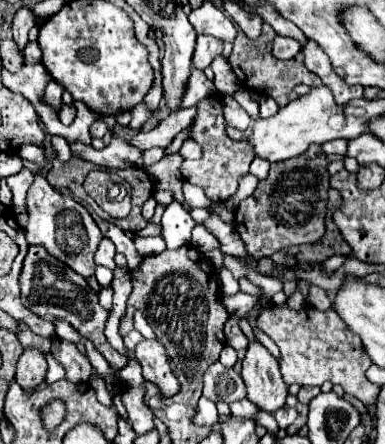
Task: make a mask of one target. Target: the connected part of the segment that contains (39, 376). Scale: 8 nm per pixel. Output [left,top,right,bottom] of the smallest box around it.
[16,347,48,391]

